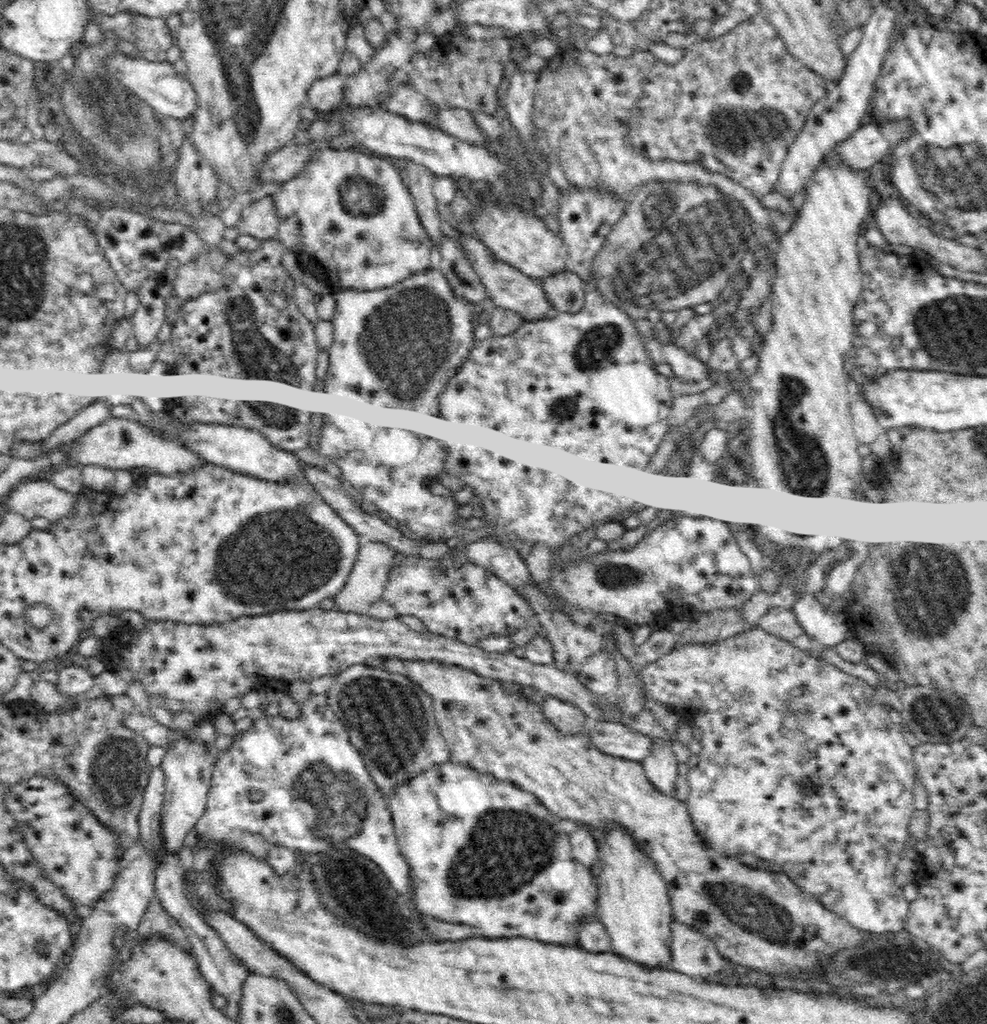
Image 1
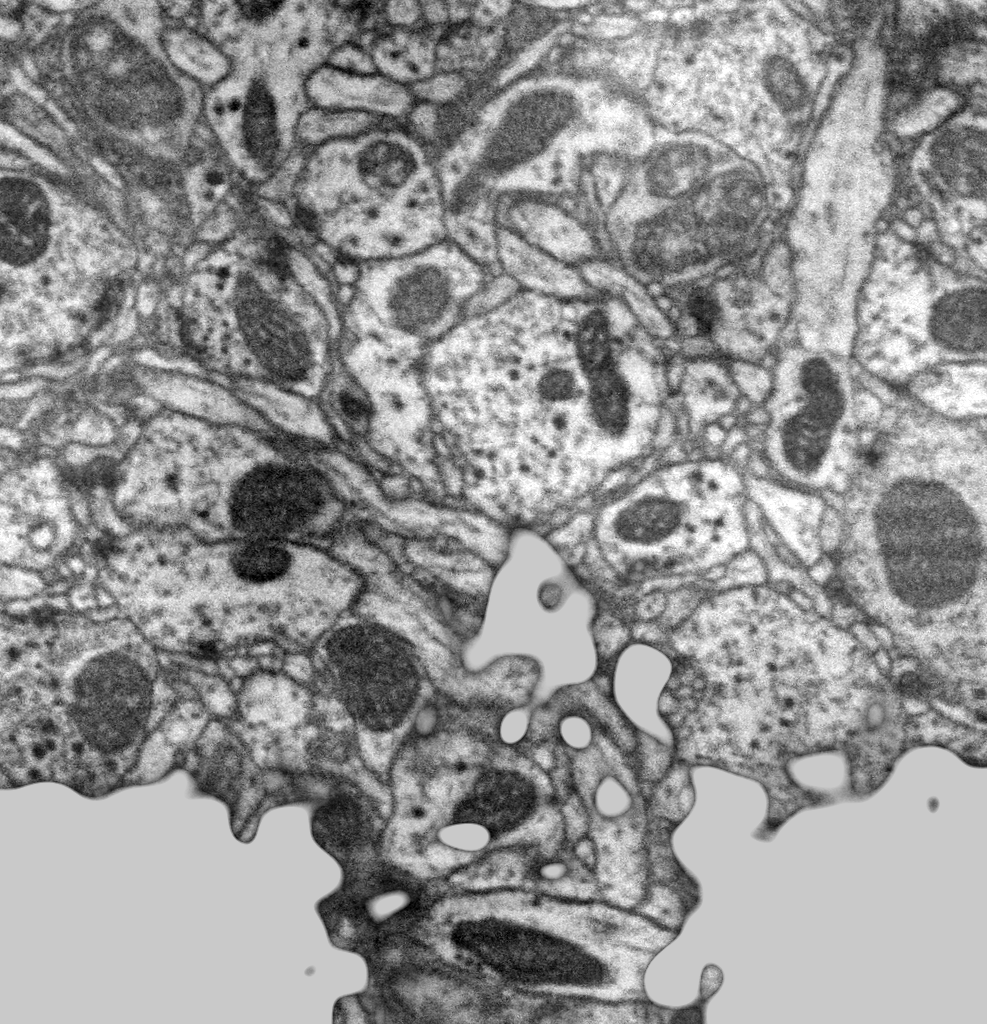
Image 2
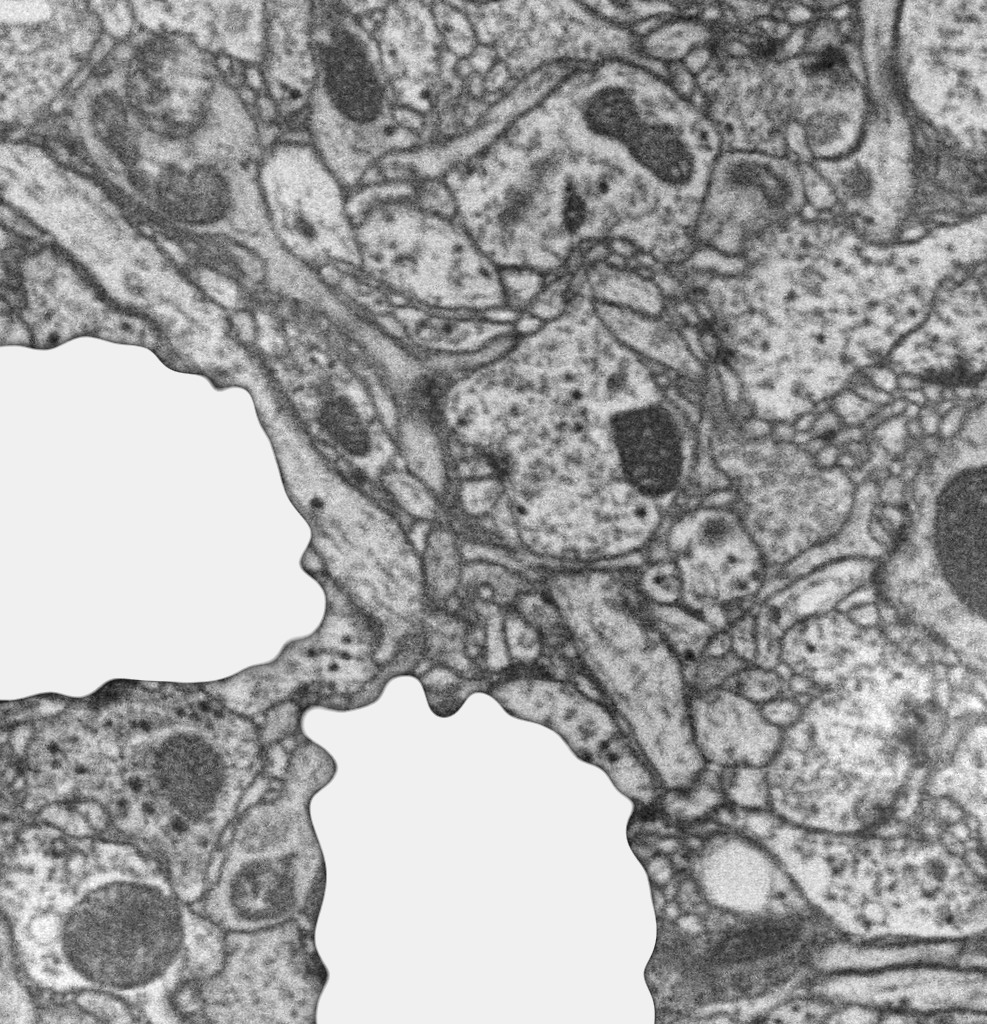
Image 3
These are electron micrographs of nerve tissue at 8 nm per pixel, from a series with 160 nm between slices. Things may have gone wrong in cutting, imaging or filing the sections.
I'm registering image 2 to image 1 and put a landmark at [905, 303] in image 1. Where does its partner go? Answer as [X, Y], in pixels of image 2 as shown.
[914, 290]

